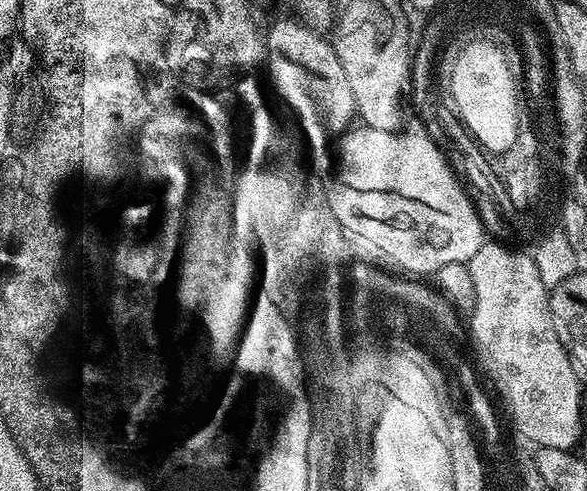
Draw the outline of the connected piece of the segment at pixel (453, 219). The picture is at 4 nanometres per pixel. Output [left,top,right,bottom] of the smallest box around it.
[326,126,486,274]

